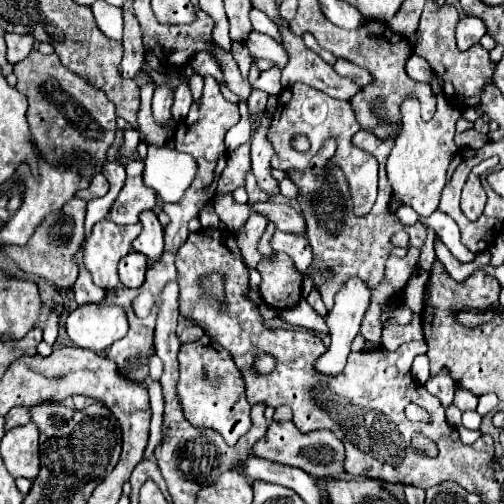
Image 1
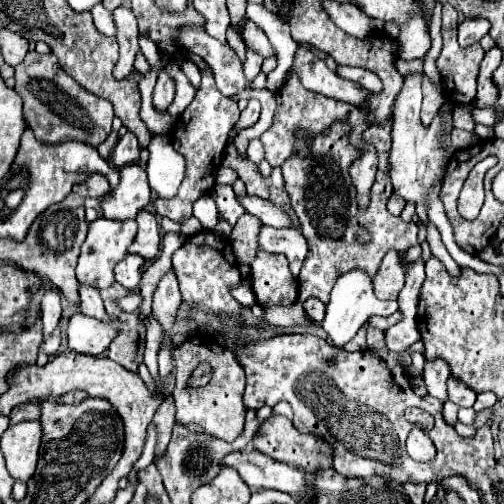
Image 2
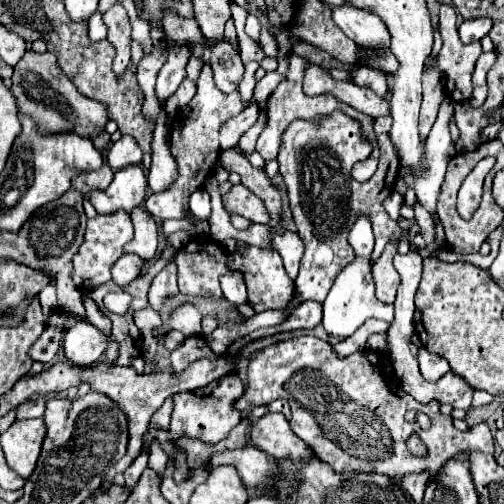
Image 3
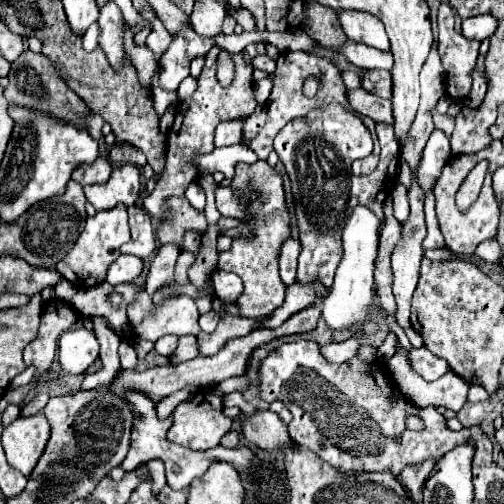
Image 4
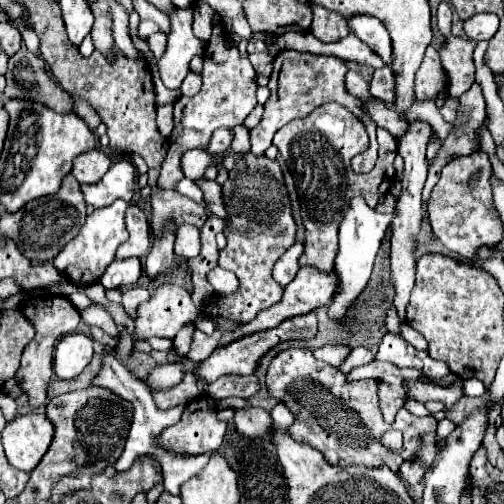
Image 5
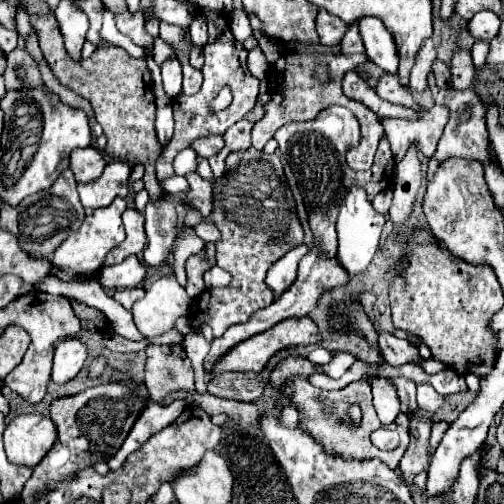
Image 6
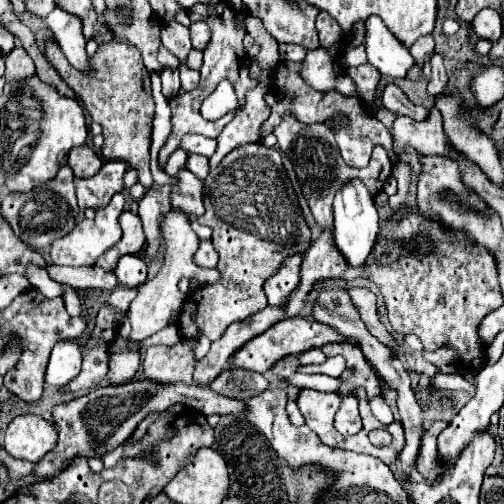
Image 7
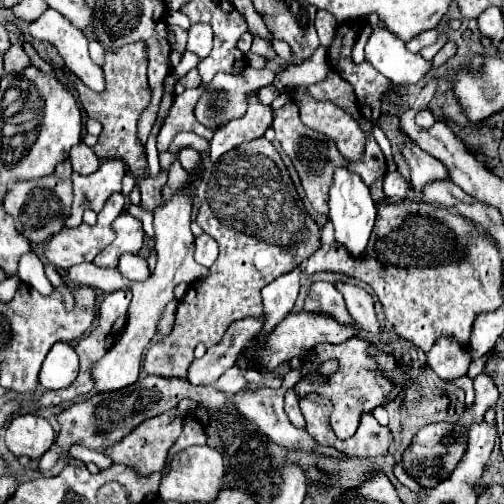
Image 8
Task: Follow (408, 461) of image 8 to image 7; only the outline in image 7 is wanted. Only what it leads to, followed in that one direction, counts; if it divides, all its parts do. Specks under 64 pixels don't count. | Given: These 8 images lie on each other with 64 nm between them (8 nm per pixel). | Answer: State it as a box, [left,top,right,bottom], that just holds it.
[418,422,448,480]

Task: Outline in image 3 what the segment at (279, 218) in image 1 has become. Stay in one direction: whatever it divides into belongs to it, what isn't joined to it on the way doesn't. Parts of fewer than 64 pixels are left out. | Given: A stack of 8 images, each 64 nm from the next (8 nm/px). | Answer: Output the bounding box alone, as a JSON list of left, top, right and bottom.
[222,186,270,224]

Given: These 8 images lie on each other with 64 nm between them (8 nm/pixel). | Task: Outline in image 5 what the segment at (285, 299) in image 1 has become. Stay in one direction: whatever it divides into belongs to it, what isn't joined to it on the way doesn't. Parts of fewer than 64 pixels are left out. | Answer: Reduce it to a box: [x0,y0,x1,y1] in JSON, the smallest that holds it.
[206,154,296,324]

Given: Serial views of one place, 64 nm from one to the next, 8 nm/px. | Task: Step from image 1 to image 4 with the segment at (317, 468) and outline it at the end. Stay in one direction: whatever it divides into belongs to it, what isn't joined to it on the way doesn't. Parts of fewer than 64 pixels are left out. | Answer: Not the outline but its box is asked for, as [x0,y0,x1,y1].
[242,410,294,452]

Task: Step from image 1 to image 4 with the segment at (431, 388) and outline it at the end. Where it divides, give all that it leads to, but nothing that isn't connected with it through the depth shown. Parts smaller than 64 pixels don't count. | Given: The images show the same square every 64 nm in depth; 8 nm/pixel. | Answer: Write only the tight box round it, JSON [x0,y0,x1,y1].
[410,348,450,380]

